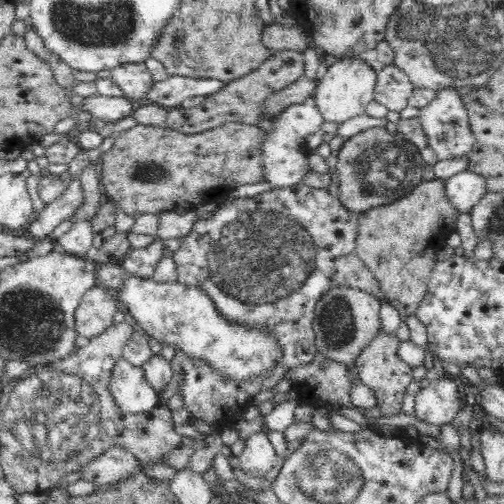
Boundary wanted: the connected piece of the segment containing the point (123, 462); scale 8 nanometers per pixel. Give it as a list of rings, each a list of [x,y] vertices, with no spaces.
[[[112,447],[102,456],[87,464],[83,470],[83,478],[92,480],[97,487],[114,483],[118,480],[140,472],[141,462],[130,451],[122,447]]]

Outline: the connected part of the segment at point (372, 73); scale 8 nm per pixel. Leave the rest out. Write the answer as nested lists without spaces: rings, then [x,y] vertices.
[[[356,53],[339,57],[331,65],[324,65],[326,74],[317,84],[315,94],[312,96],[315,105],[325,122],[337,124],[345,123],[355,116],[366,114],[366,107],[375,100],[376,71],[364,60],[362,55]]]

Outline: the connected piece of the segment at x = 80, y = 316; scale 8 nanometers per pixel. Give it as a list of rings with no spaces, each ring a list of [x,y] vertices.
[[[96,285],[82,298],[75,312],[76,332],[87,339],[100,336],[114,324],[114,314],[122,308],[115,294]]]

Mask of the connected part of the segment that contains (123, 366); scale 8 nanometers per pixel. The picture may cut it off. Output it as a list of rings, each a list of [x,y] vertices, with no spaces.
[[[124,357],[114,365],[109,387],[116,404],[121,408],[122,412],[132,412],[141,415],[143,412],[161,405],[157,392],[146,380],[143,367],[134,366],[134,364],[128,362]]]

